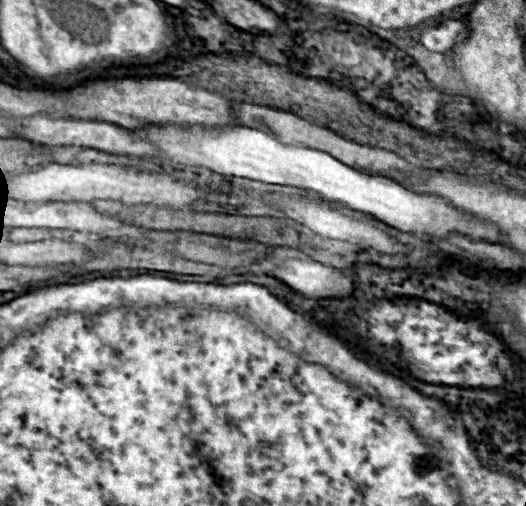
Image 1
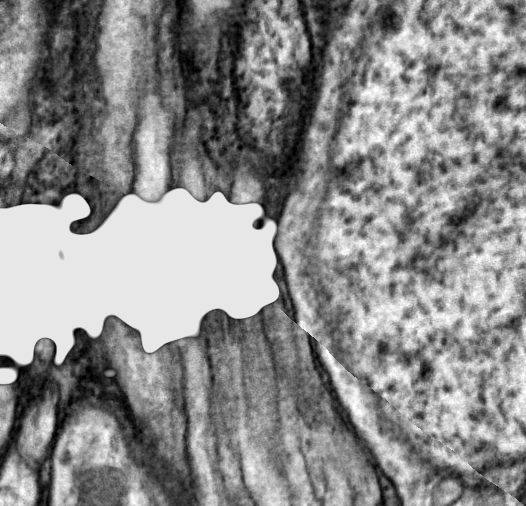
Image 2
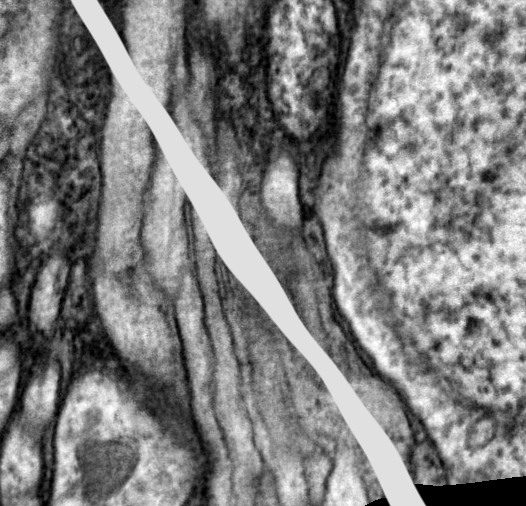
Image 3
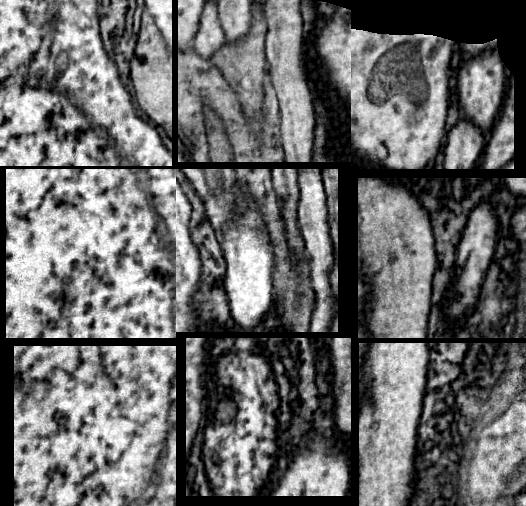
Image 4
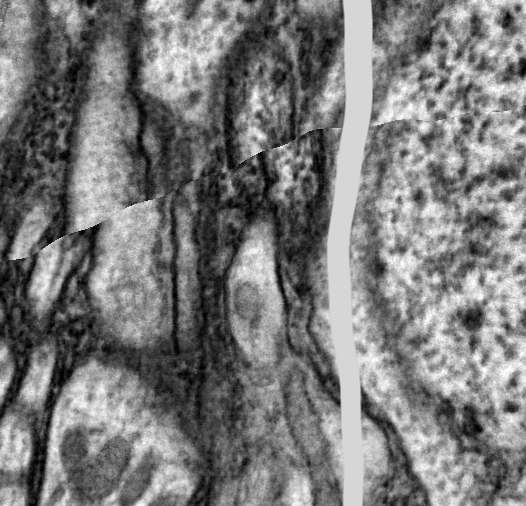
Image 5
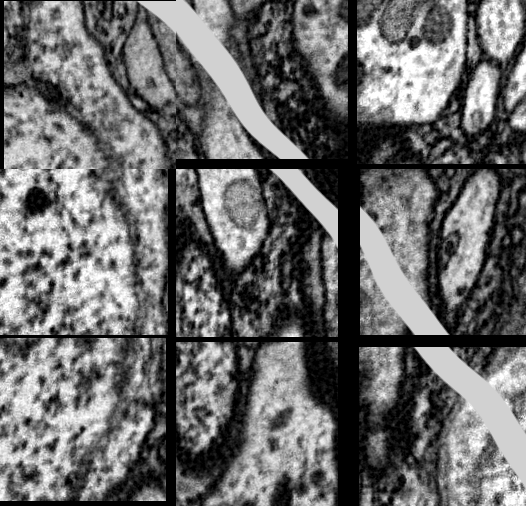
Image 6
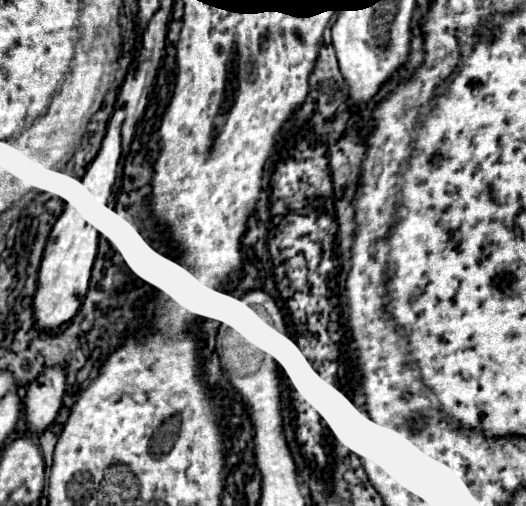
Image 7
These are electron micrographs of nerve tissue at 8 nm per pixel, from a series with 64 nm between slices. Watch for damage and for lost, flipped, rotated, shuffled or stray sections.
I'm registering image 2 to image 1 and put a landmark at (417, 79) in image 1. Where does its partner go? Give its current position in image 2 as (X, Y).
(47, 165)

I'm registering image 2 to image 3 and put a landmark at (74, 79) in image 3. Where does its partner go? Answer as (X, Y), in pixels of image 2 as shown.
(61, 92)

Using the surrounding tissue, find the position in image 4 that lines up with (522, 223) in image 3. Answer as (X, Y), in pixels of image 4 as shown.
(19, 277)

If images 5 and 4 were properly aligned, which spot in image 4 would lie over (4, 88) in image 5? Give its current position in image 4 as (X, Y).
(481, 458)

